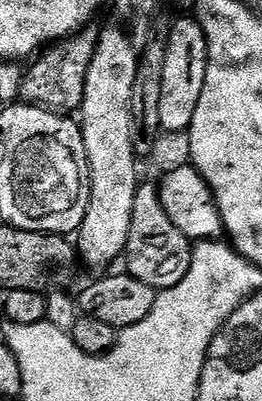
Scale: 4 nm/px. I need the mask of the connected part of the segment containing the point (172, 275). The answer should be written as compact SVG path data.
M142 181L135 192L135 204L131 212L131 230L127 236L125 253L123 255L124 269L135 280L143 280L143 284L152 286L160 292L169 290L191 268L194 243L189 241L175 224L171 224L159 200L157 186L154 183Z

